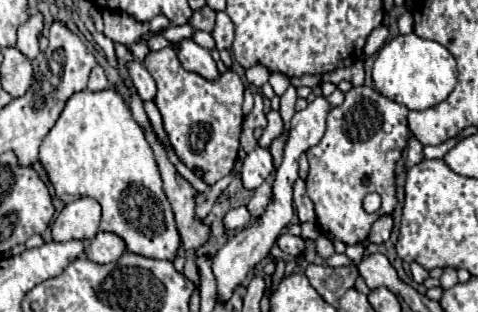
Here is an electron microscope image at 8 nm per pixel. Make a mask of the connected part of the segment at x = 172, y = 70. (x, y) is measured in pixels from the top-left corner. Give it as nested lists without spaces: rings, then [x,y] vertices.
[[[172,48],[150,52],[144,60],[144,66],[156,80],[158,92],[154,102],[162,114],[164,130],[168,132],[178,158],[190,168],[200,166],[204,170],[206,184],[214,184],[230,174],[236,162],[240,146],[238,138],[244,120],[244,84],[238,74],[224,72],[218,82],[210,82],[196,72],[184,70]]]

